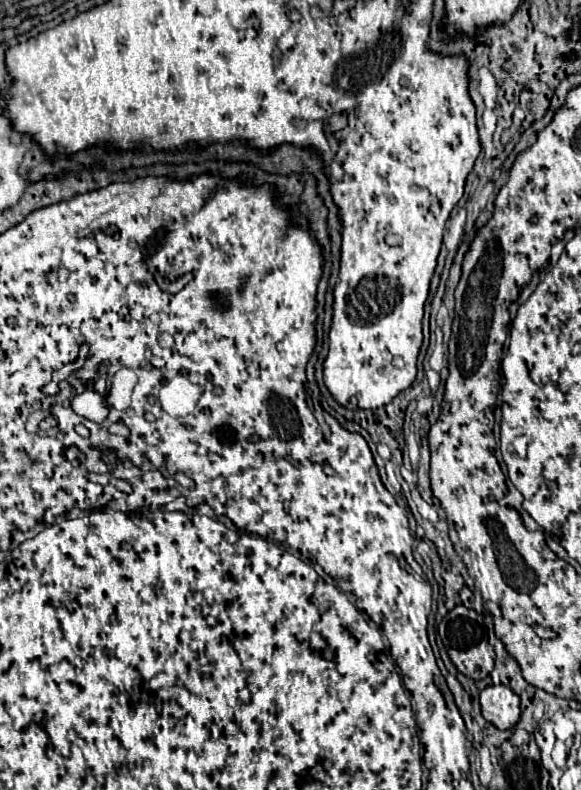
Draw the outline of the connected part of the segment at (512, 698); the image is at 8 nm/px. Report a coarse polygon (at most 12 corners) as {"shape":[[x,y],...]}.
{"shape":[[506,685],[480,693],[482,715],[498,729],[512,729],[520,699]]}

